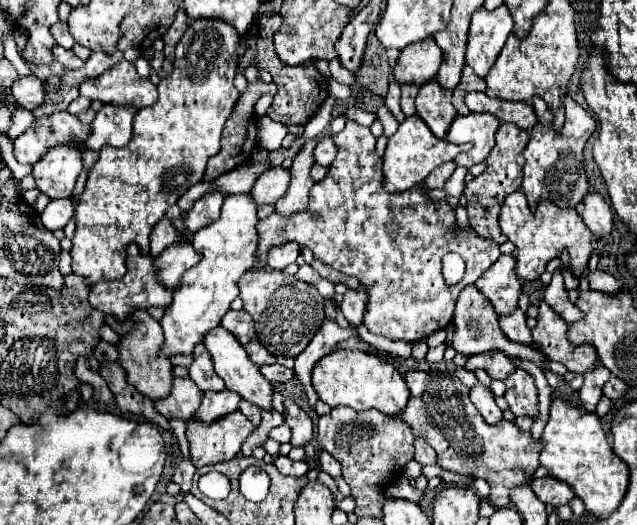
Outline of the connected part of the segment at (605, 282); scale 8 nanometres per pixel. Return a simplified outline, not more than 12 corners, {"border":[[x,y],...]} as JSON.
{"border":[[601,269],[589,271],[591,289],[605,291],[609,295],[621,289],[621,281]]}

